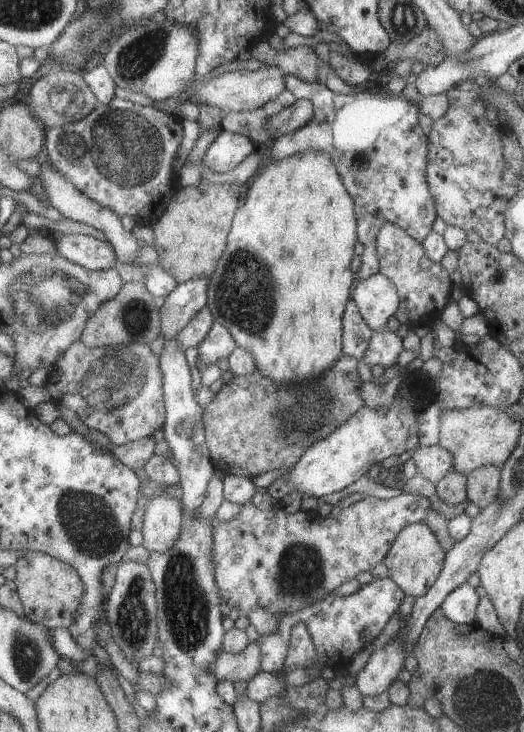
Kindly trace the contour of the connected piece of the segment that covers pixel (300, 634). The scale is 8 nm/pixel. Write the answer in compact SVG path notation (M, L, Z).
M302 623L295 624L290 631L284 668L310 668L315 662L315 650L308 631Z

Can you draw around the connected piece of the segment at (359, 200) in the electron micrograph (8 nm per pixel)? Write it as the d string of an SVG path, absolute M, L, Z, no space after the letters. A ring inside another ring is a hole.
M283 73L283 84L286 90L290 90L300 99L306 99L313 106L313 118L305 126L301 126L294 132L279 136L271 145L269 160L285 160L293 154L319 150L329 156L333 162L339 178L351 200L353 200L354 216L356 222L356 238L363 245L361 254L361 266L355 272L354 279L365 279L378 273L378 260L375 252L375 234L379 232L383 222L389 222L399 226L416 242L421 240L432 230L433 222L436 220L435 204L425 179L427 140L419 128L417 116L418 106L408 102L402 96L394 97L386 88L377 92L367 92L365 89L356 90L356 93L347 97L340 96L327 89L318 81L305 83L289 74Z

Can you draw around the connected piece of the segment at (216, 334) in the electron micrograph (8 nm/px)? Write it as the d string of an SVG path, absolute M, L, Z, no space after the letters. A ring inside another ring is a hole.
M213 322L213 326L205 337L203 341L195 348L198 352L198 358L196 362L196 368L203 368L207 364L214 362L216 363L221 358L226 358L231 354L231 350L236 348L233 338L229 335L229 332Z

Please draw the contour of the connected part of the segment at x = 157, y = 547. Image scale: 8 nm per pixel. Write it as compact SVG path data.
M165 492L153 494L142 510L142 546L149 553L168 550L180 536L180 501Z

